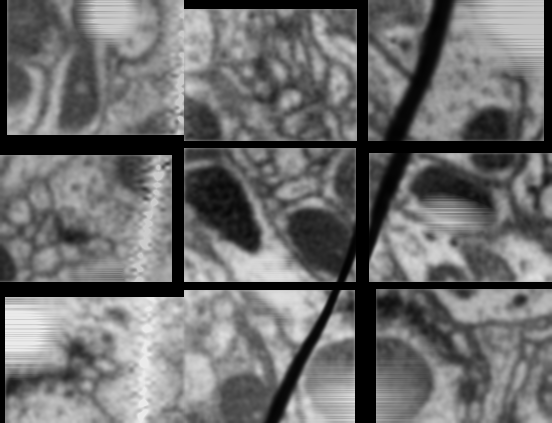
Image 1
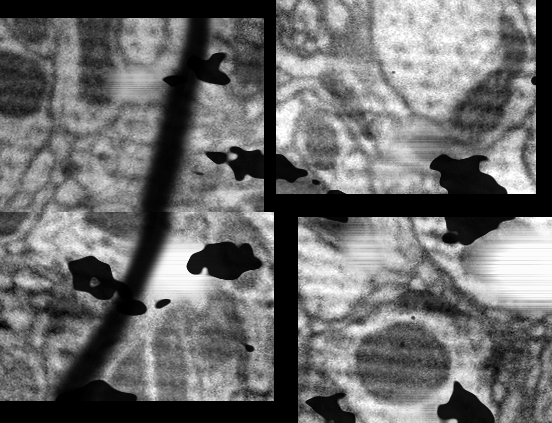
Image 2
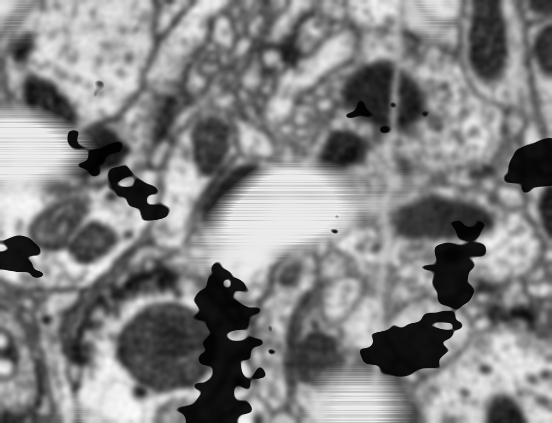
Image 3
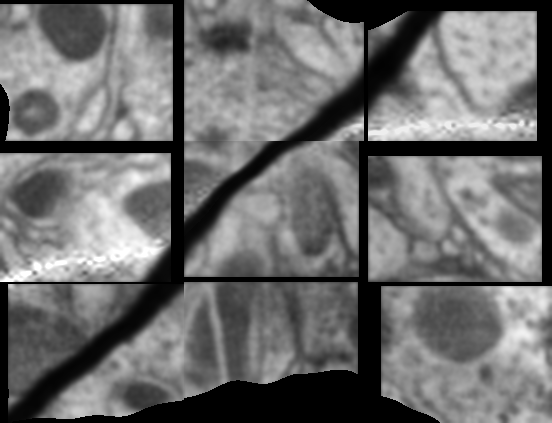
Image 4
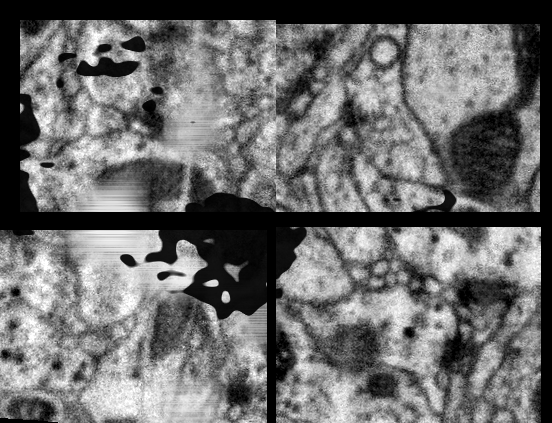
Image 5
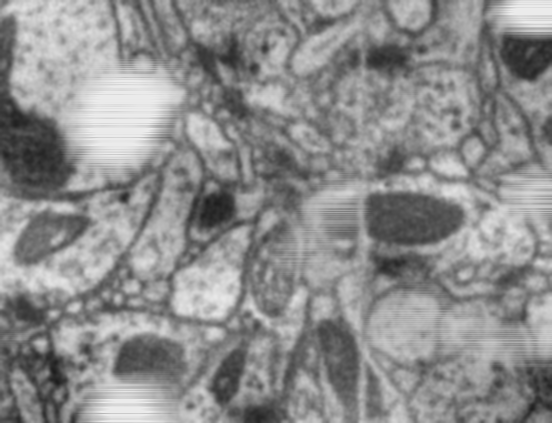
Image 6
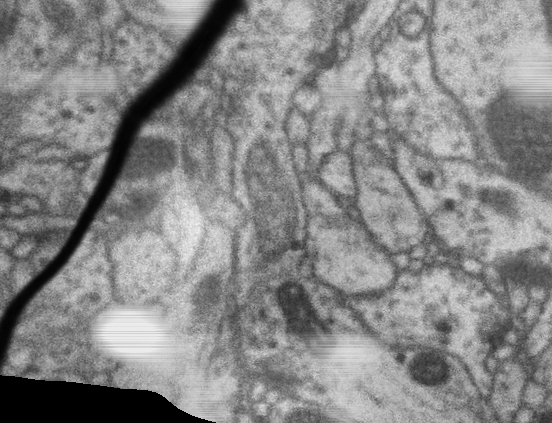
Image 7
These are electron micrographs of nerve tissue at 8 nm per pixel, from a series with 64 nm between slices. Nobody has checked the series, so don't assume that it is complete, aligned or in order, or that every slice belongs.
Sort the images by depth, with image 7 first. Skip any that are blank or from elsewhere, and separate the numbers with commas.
7, 5, 6, 4, 2, 3, 1

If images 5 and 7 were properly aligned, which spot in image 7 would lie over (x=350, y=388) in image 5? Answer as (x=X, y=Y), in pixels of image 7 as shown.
(x=396, y=376)

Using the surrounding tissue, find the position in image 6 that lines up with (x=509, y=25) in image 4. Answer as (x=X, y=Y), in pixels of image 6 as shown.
(x=57, y=59)

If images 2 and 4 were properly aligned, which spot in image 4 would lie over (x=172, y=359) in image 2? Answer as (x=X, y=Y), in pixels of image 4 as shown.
(x=237, y=322)

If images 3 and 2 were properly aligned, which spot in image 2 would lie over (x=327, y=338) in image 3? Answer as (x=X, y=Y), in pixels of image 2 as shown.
(x=203, y=319)

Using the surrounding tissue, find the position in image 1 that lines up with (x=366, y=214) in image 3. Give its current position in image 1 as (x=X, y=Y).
(x=188, y=254)

